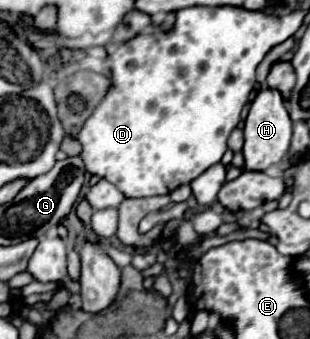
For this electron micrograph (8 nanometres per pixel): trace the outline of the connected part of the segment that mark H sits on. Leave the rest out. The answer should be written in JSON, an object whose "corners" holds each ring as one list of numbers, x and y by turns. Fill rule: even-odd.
{"corners":[[262,89,250,105,248,117,244,121,244,171,266,171,268,167,280,163,288,153,292,137,292,121,284,107,284,99,274,89]]}

